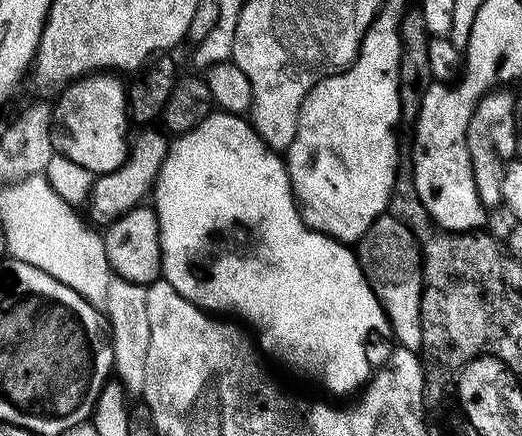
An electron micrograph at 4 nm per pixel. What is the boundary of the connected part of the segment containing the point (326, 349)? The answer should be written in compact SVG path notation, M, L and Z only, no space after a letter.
M211 112L194 129L173 137L168 155L156 178L155 196L154 209L160 229L160 269L163 281L169 282L183 298L190 300L202 310L207 310L216 316L241 318L241 320L236 319L241 323L249 322L256 329L255 337L258 339L259 349L265 355L273 354L278 361L285 362L286 365L293 366L294 369L301 370L312 378L317 378L330 393L355 395L367 383L374 370L374 366L368 363L368 337L375 330L387 331L388 318L384 315L380 301L377 300L376 294L362 272L355 249L322 232L314 232L304 223L300 208L296 205L296 198L292 195L292 182L288 178L285 159L257 136L251 121L245 120L238 114Z

